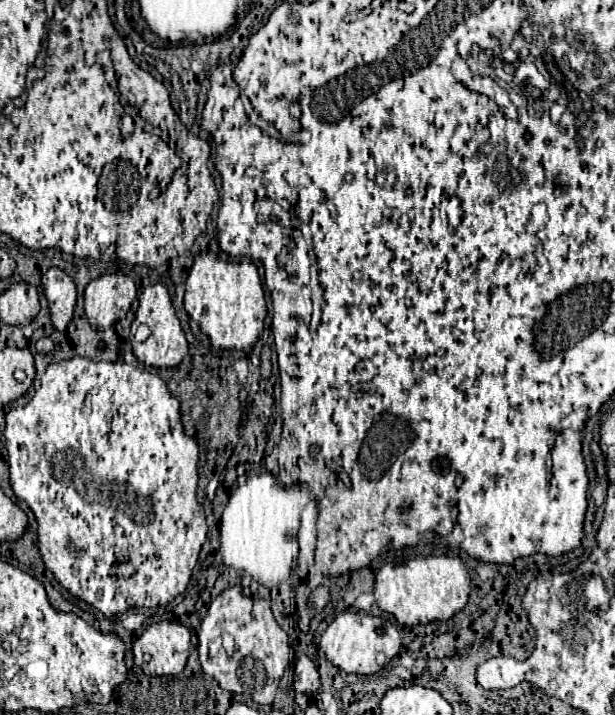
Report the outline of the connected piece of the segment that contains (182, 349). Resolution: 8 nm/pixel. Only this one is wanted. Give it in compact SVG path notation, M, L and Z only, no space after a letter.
M153 284L149 288L145 288L139 296L139 310L135 314L135 322L133 322L133 330L135 326L139 326L141 322L147 322L151 326L151 336L145 342L137 342L135 338L131 338L131 346L133 346L133 354L135 358L145 364L145 366L153 366L153 368L173 368L177 364L183 362L183 358L189 352L189 344L185 340L185 334L181 330L181 324L175 316L175 308L171 304L171 296L167 292L167 288L163 284Z

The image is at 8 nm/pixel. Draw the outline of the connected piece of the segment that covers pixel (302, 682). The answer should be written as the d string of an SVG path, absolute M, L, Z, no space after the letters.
M301 656L295 664L295 690L301 694L315 694L321 688L319 672L309 656Z

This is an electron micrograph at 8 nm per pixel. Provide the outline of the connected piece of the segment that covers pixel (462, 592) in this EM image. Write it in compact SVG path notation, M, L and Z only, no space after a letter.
M417 556L403 566L385 564L375 576L375 598L383 612L389 612L403 626L417 626L435 620L449 620L469 600L469 574L461 558Z

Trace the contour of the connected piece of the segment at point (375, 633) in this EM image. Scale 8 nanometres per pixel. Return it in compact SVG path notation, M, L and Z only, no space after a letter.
M343 612L339 614L323 632L321 636L321 644L319 644L327 656L327 660L337 666L339 670L347 672L347 674L375 674L379 672L385 664L389 664L399 648L401 648L401 634L397 632L397 628L383 620L383 618L375 618L375 616L367 616L367 614L359 614L359 612Z

